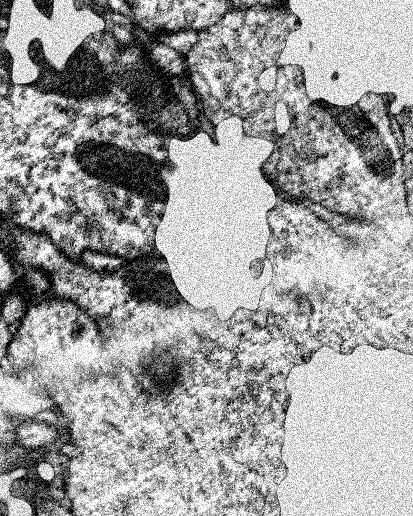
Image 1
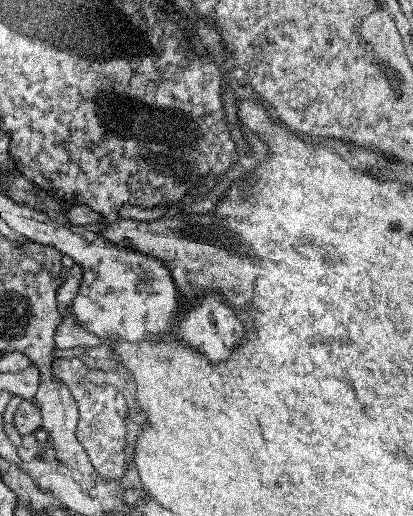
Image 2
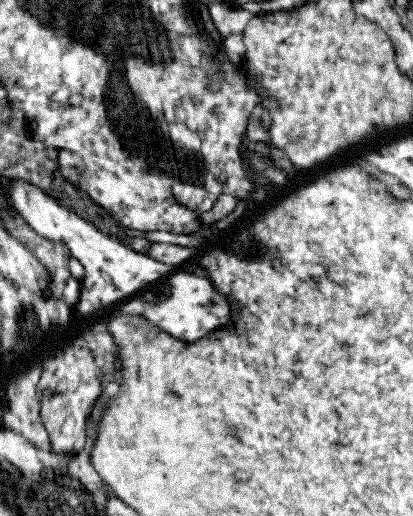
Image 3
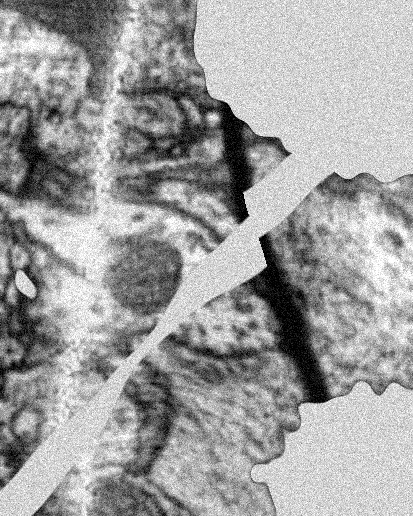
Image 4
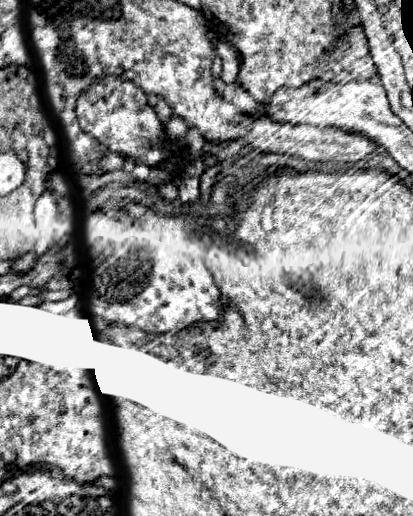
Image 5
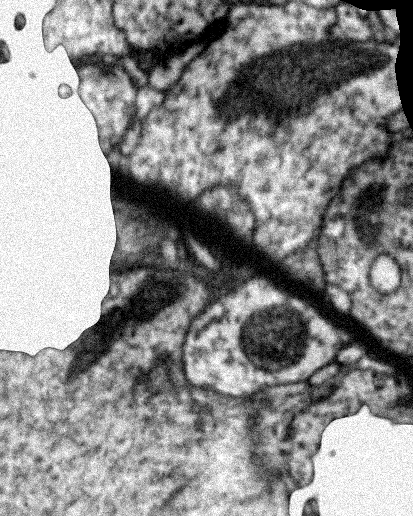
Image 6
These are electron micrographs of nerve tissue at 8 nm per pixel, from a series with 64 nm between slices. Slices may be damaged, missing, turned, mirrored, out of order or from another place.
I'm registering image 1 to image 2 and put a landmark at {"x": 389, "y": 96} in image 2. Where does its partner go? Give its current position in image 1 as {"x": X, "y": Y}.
{"x": 374, "y": 174}

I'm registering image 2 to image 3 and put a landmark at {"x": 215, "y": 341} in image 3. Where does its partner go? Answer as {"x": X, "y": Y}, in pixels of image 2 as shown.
{"x": 244, "y": 362}

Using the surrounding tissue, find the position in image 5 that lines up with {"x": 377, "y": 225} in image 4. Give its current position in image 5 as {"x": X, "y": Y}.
{"x": 380, "y": 184}

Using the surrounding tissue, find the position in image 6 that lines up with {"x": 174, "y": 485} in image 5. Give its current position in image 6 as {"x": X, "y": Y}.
{"x": 208, "y": 491}

